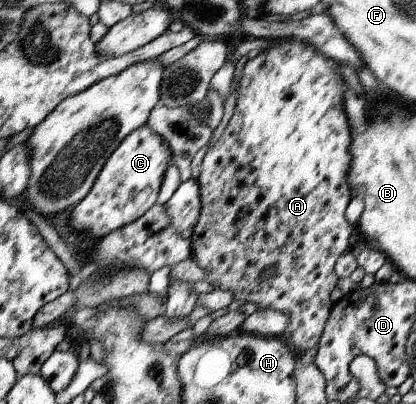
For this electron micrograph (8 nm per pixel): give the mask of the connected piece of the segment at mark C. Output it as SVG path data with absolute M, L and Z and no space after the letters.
M147 124L135 129L133 133L129 133L109 156L109 159L105 162L105 167L101 168L101 173L97 176L91 191L73 209L68 220L68 227L71 228L71 225L73 225L77 235L90 234L89 236L99 239L124 225L129 225L129 223L147 213L147 210L151 209L157 201L161 183L163 183L163 174L173 160L173 151L171 151L170 145L165 143L165 140Z

